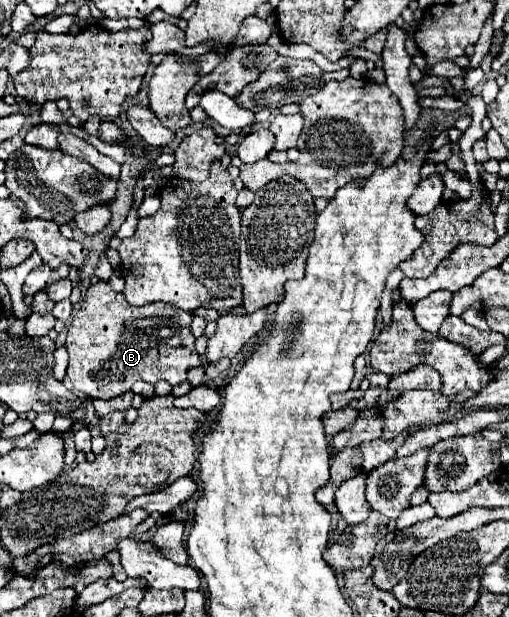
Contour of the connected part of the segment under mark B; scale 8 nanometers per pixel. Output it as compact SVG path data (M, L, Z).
M108 282L92 284L86 292L86 298L72 318L68 326L66 336L66 350L70 354L68 364L68 378L78 386L84 380L112 380L112 382L160 382L166 380L172 386L186 380L186 372L190 368L200 366L200 356L194 350L194 336L190 332L192 314L186 310L180 310L176 306L164 304L164 302L152 302L146 306L130 306L122 292L114 292Z

